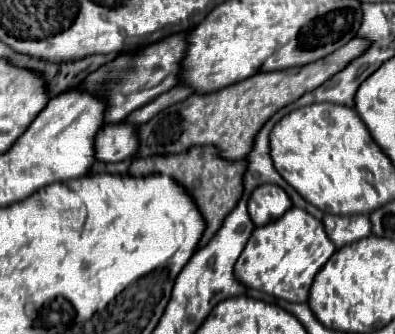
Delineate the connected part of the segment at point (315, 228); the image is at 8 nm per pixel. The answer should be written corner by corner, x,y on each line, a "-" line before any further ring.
291,208
279,220
253,230
243,254
235,264
235,276
247,288
267,292
287,302
307,302
313,278
333,256
335,244
329,240
321,220
301,208

